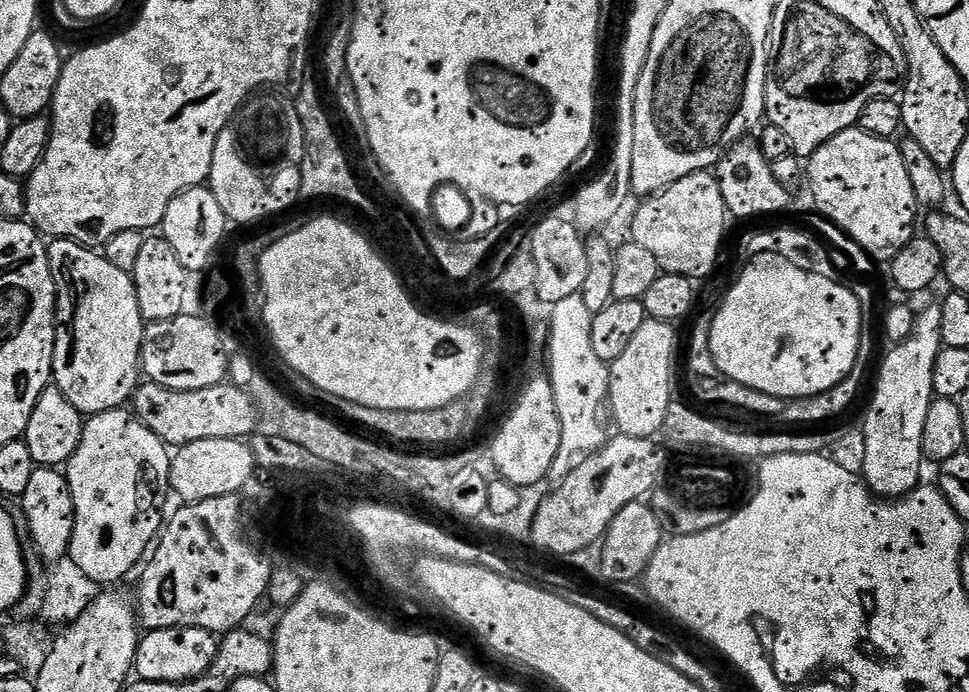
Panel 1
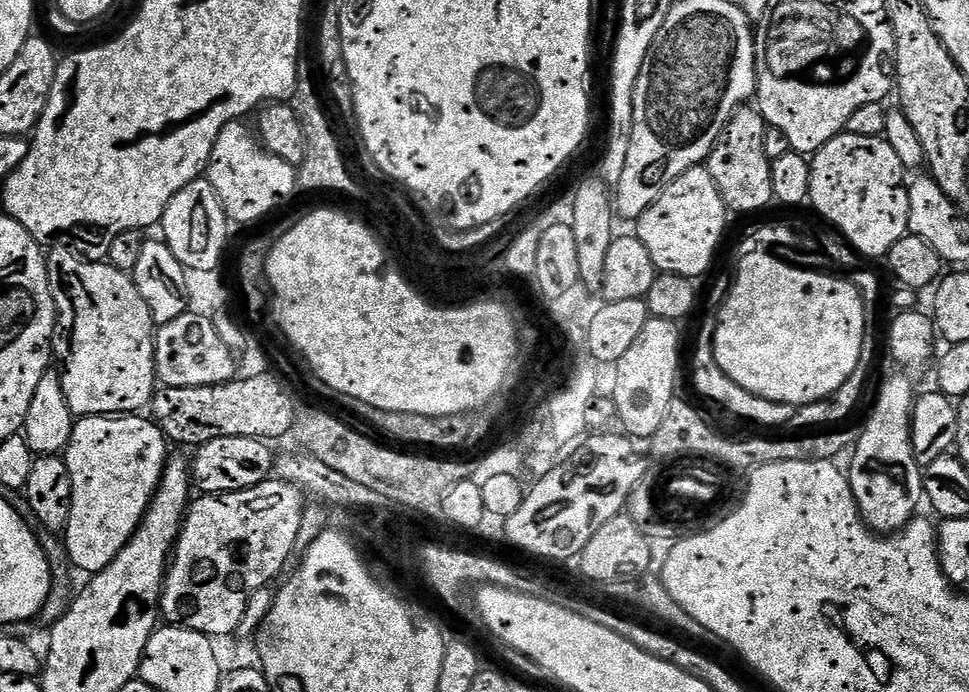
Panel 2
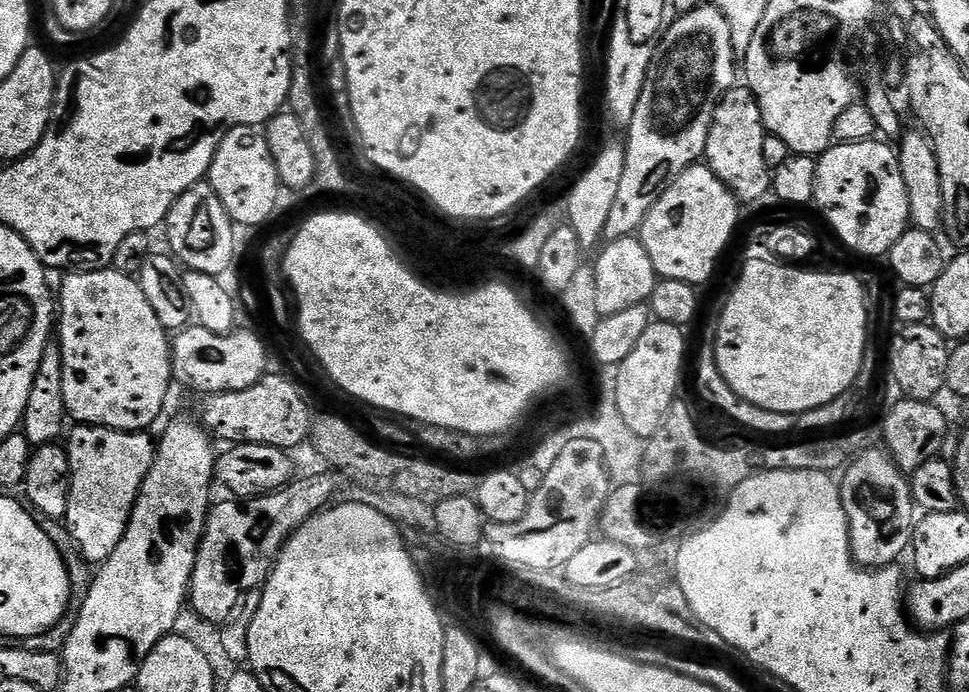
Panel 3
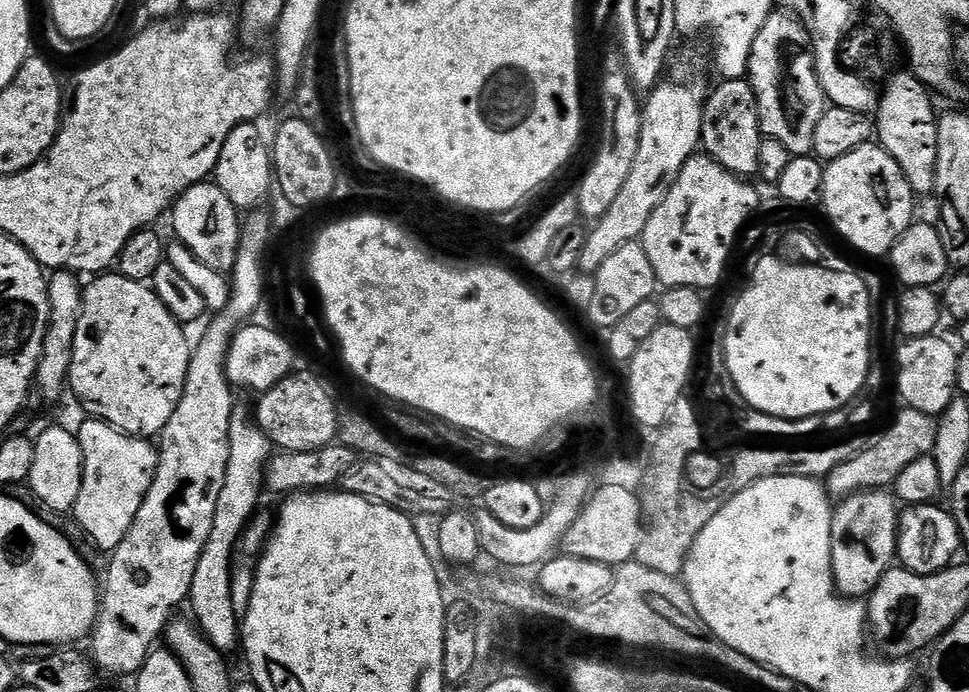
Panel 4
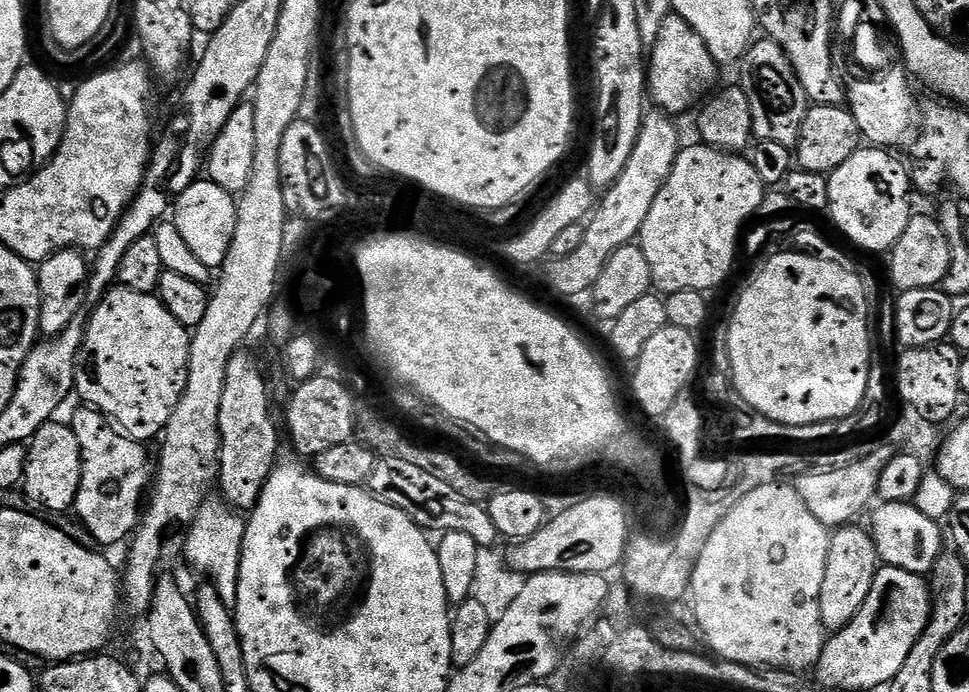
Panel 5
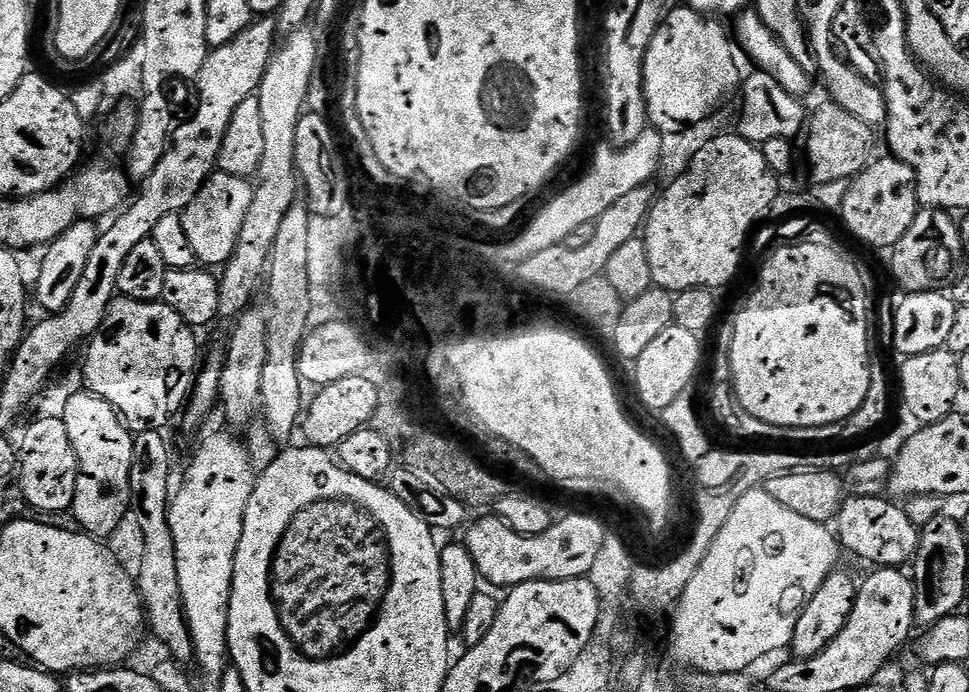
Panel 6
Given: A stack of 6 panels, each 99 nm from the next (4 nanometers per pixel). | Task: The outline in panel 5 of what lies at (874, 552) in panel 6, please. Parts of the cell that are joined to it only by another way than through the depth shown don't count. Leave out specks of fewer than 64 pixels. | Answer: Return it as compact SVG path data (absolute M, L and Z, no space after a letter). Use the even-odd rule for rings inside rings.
M894 501L881 503L879 507L872 516L870 531L881 561L890 568L901 568L921 574L931 573L940 553L946 548L945 533L944 536L940 533L941 525L934 518L922 514L912 502Z

